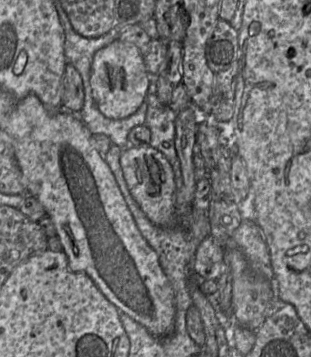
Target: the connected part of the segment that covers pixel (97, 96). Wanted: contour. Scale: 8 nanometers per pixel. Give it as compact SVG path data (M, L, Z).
M116 38L106 47L98 50L92 60L90 85L92 96L99 111L109 119L124 119L137 111L146 101L150 75L143 55L132 44Z

